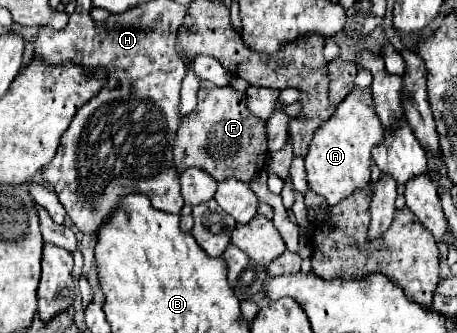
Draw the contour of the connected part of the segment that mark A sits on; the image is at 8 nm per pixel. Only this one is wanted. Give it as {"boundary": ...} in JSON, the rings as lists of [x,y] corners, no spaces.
{"boundary":[[[354,88],[334,110],[330,120],[326,120],[312,136],[312,142],[308,146],[308,154],[304,156],[306,162],[306,182],[308,188],[320,196],[326,198],[330,206],[336,206],[340,200],[348,198],[356,188],[366,188],[370,184],[370,150],[382,142],[384,128],[374,112],[370,88]]]}

